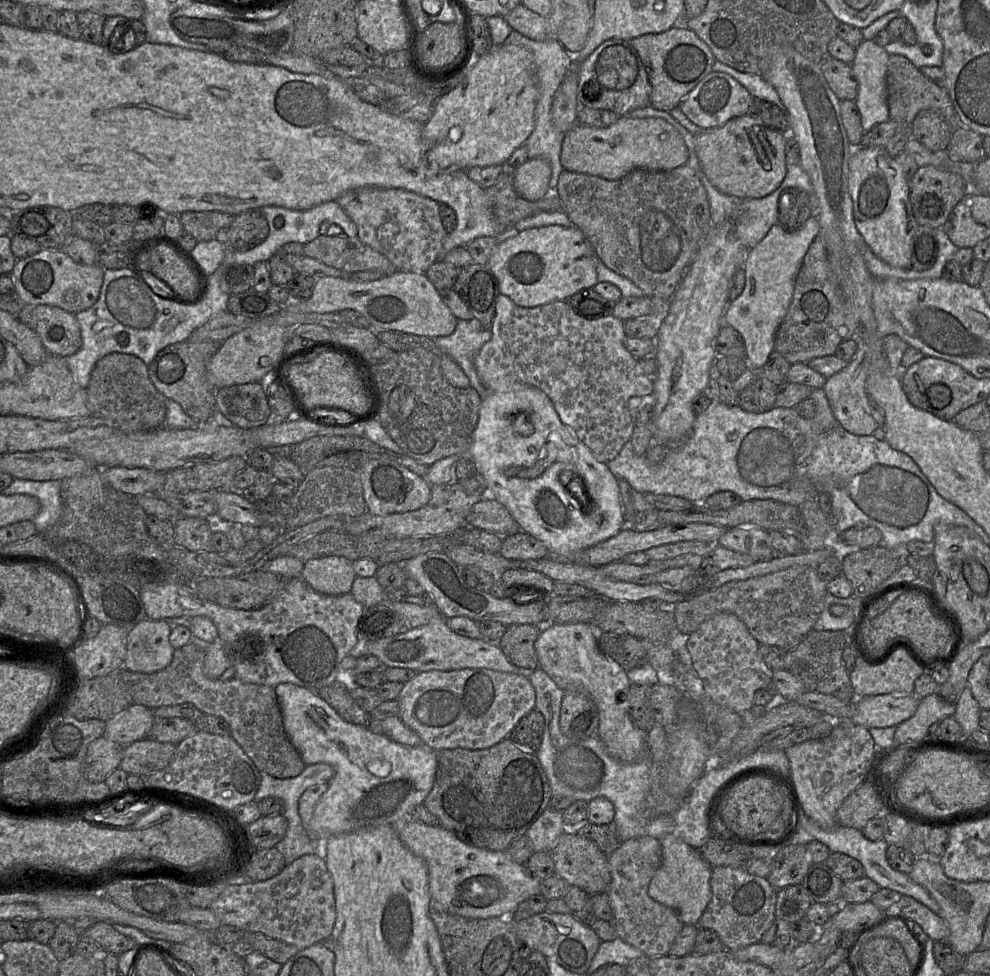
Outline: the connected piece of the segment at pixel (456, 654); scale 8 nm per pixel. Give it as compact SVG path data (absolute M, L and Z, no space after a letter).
M445 617L435 618L426 625L410 628L408 631L377 640L359 638L349 655L358 658L365 655L376 656L382 667L399 667L425 672L430 670L450 671L466 668L485 668L500 672L524 674L529 676L531 670L522 669L512 664L498 644L486 640L472 639L454 632Z

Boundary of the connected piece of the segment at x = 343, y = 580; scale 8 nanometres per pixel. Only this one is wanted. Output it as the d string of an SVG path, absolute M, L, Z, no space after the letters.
M324 556L304 563L299 578L326 595L350 593L356 578L353 561L342 556Z

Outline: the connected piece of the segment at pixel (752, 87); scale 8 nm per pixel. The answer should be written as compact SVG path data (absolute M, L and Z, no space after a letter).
M717 60L713 64L713 71L722 72L730 75L742 86L744 86L754 98L759 98L761 100L769 101L778 105L784 110L789 119L789 115L784 108L777 91L760 75L739 72Z

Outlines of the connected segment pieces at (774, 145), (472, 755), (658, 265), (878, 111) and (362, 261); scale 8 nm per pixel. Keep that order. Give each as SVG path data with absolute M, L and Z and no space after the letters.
M748 114L695 135L695 151L702 171L720 192L737 198L763 198L782 183L787 172L786 137Z
M509 737L486 749L453 748L436 752L435 782L423 805L437 817L440 826L466 844L505 851L513 841L526 835L527 830L550 806L551 788L536 753L518 746Z
M687 164L667 171L635 169L616 180L564 169L558 180L558 194L562 209L584 232L599 259L653 299L670 301L712 228L706 190Z
M863 40L855 49L851 67L858 83L855 103L864 133L890 119L886 79L889 56L872 40Z
M344 233L322 234L304 244L303 252L305 256L349 274L366 270L381 271L384 274L397 272L384 255L362 243L358 237Z

